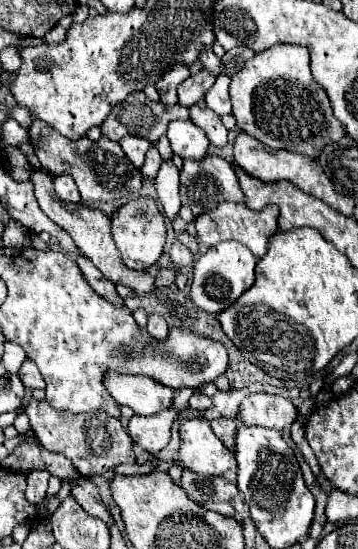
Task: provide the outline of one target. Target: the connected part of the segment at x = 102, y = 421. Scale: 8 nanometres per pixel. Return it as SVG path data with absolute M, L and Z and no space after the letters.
M29 400L29 404L25 406L25 414L29 416L31 428L33 428L35 436L39 438L41 446L69 458L79 474L95 476L95 474L103 474L123 462L135 464L133 440L129 438L127 430L121 426L121 422L117 418L111 418L109 414L61 412L61 410L51 408L47 402L39 402L39 400Z

